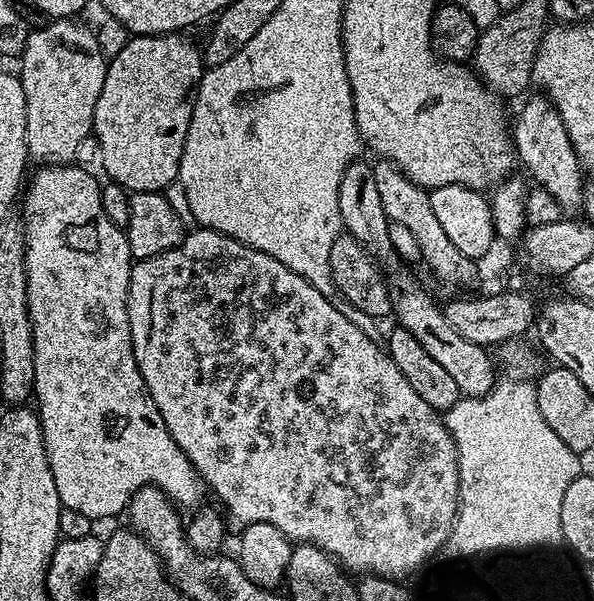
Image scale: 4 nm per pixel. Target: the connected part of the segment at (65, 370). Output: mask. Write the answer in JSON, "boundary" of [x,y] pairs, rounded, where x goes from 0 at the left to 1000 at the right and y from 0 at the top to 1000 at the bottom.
{"boundary":[[[130,271],[86,273],[66,278],[57,301],[40,319],[37,339],[37,366],[40,374],[40,398],[44,401],[44,468],[47,469],[47,522],[54,536],[54,559],[57,562],[57,594],[61,596],[61,629],[57,631],[56,664],[64,666],[61,684],[64,700],[74,722],[74,742],[81,755],[81,775],[88,782],[88,795],[94,795],[94,822],[101,822],[106,845],[128,849],[141,855],[153,869],[178,865],[184,859],[199,859],[219,844],[219,829],[226,820],[247,809],[271,815],[281,829],[301,847],[332,849],[348,837],[350,810],[338,787],[320,764],[296,742],[290,722],[283,722],[283,709],[276,709],[276,696],[269,696],[269,682],[263,682],[263,669],[256,669],[256,656],[249,656],[249,642],[236,622],[236,609],[229,609],[229,589],[222,582],[222,556],[219,554],[219,531],[212,504],[219,481],[219,448],[222,428],[219,411],[212,401],[207,381],[197,379],[175,356],[172,341],[172,316],[168,300],[152,286],[130,280]]]}

